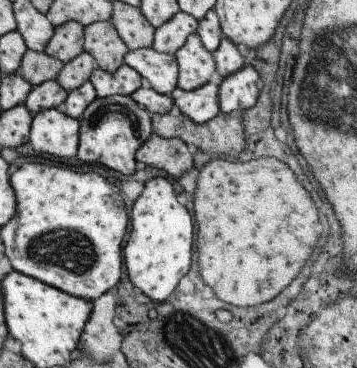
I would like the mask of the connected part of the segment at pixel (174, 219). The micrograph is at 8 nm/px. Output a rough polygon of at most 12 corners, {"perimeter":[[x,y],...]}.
{"perimeter":[[166,177],[132,206],[123,260],[154,303],[192,264],[194,226]]}

